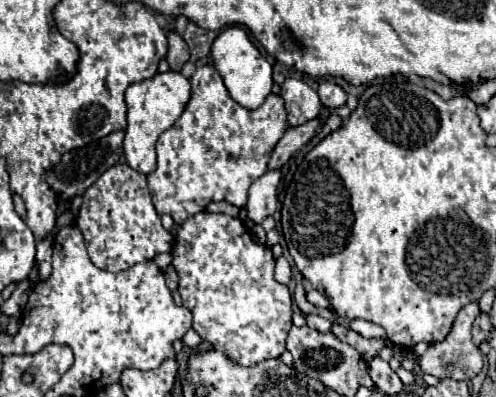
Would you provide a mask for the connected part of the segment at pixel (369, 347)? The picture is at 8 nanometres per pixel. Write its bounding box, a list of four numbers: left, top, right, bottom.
[332,322,386,360]

